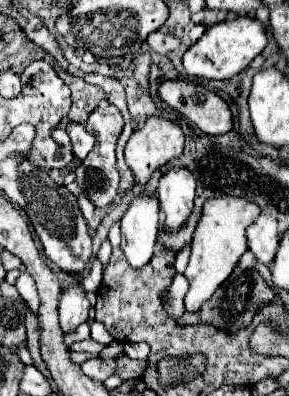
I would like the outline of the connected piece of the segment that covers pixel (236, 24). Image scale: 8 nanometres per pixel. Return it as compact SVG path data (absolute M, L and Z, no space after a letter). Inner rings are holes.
M234 16L232 20L224 20L220 24L210 26L202 34L202 38L186 50L182 64L188 76L208 80L230 80L244 68L248 68L248 64L266 48L266 44L268 44L266 30L254 18Z

